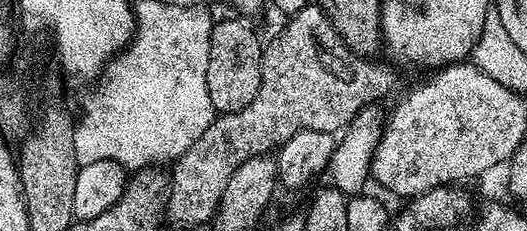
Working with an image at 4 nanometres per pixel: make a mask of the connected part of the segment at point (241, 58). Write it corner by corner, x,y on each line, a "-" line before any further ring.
224,18
215,23
210,36
210,60
206,68
206,88
210,88
210,104
220,114
242,112
254,96
258,96
258,84
262,84
260,52
262,41
247,26
245,19

